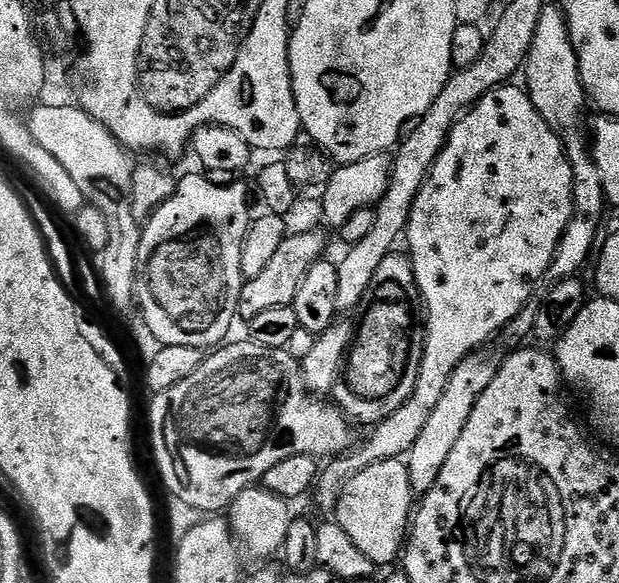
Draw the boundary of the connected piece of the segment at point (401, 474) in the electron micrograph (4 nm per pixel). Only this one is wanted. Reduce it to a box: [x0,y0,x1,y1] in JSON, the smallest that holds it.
[332,457,416,567]

